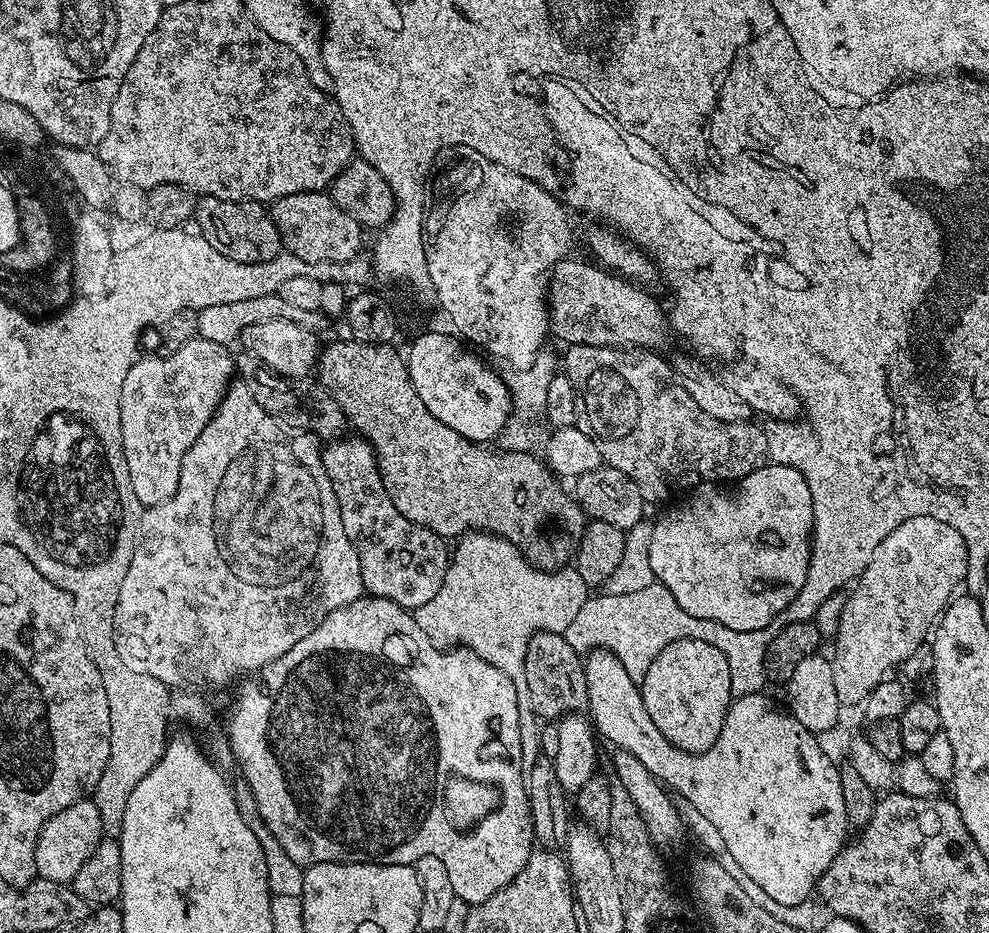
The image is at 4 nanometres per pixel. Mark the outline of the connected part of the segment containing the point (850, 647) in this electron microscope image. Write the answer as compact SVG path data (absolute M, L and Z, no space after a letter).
M910 518L902 522L874 550L866 570L855 581L848 600L843 601L840 620L834 637L836 649L830 652L832 669L834 670L834 690L838 693L841 706L848 704L863 705L864 699L883 680L889 679L892 672L899 669L929 639L940 613L948 601L953 599L960 579L968 576L970 559L969 541L954 530L954 526L946 526L946 522L938 522L934 518Z

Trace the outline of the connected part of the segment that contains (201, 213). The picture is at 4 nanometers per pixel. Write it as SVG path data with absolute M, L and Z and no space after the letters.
M200 196L196 201L195 227L226 258L253 264L266 262L282 251L280 235L272 221L272 213L263 203L255 200L223 200L213 196Z

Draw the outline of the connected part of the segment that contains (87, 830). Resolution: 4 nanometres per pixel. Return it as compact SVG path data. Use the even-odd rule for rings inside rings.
M92 798L74 802L66 810L54 814L42 826L36 843L36 875L41 881L53 880L59 886L75 881L82 866L105 839L106 833L102 824L102 814ZM68 880L68 881L67 881Z

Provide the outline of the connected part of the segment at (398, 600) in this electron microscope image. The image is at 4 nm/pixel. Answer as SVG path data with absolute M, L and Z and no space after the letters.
M348 434L339 440L325 443L320 457L326 470L326 478L330 478L330 486L334 486L334 498L338 498L342 526L358 554L365 593L369 596L381 596L409 610L426 606L426 602L430 602L430 598L438 594L438 589L442 587L442 578L446 578L450 548L449 545L444 545L447 544L445 537L434 534L410 522L410 518L398 514L398 506L390 502L386 486L382 486L382 474L376 465L376 452L363 436Z

